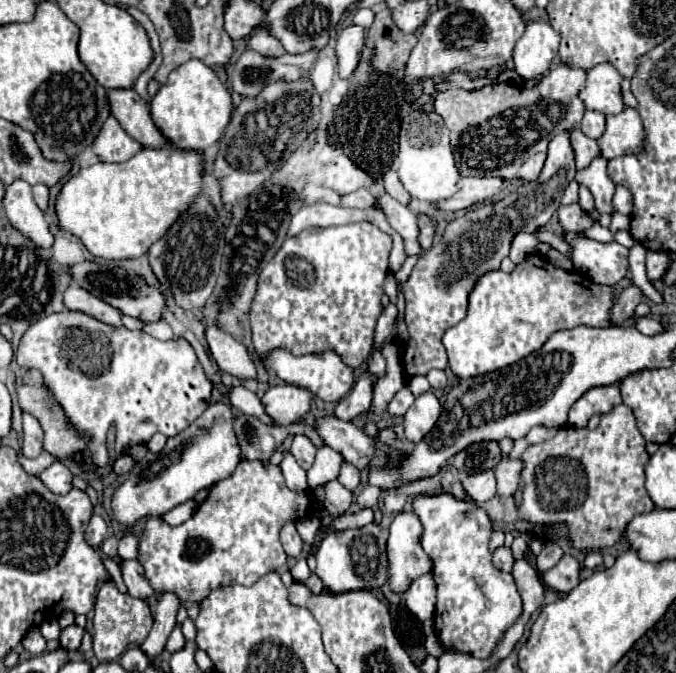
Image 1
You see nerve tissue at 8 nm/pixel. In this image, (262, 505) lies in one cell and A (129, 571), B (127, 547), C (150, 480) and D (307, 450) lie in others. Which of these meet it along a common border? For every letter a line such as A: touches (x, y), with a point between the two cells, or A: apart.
A: touches (143, 576)
B: touches (137, 548)
C: touches (227, 476)
D: apart

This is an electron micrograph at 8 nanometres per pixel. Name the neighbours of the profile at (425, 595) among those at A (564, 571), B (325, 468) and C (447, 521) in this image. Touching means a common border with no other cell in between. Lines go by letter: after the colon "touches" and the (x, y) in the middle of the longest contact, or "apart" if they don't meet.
A: apart
B: apart
C: touches (435, 593)

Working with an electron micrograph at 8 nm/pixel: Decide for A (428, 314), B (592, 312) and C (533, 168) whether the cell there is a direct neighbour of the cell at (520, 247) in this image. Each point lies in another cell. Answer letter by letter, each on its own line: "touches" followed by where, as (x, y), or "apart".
A: touches (517, 235)
B: touches (526, 258)
C: apart

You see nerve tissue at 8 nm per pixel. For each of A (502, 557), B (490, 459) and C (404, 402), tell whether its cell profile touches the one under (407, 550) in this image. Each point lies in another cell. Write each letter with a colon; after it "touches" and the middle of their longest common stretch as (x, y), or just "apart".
A: apart
B: apart
C: apart

